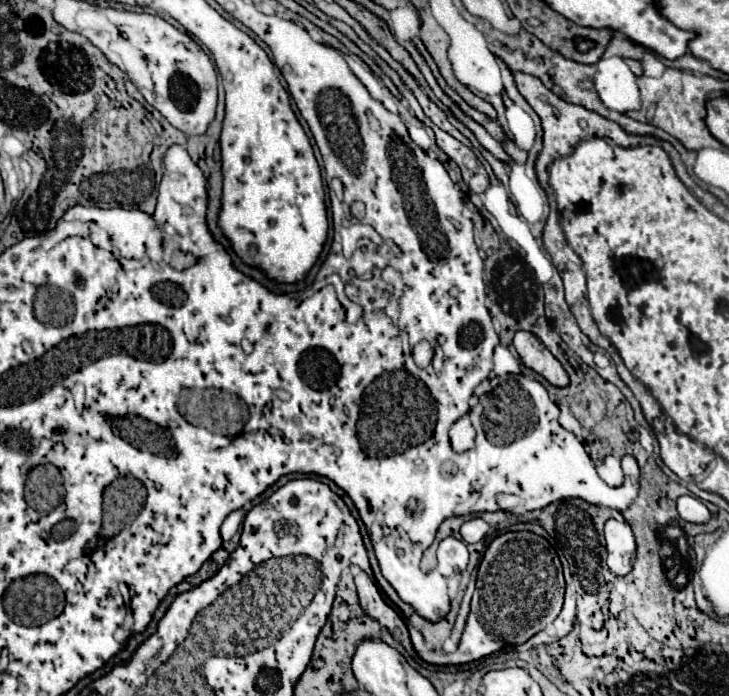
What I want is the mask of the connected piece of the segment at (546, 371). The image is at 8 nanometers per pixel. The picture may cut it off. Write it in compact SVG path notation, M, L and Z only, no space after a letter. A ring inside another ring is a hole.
M518 330L514 336L514 348L520 354L524 366L532 368L536 374L544 376L554 386L568 386L570 380L566 370L534 334Z

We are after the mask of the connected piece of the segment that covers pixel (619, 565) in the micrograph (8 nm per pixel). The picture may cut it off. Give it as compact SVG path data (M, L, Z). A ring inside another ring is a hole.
M610 518L604 528L606 550L608 550L608 568L616 576L626 576L632 570L636 560L636 538L628 522Z

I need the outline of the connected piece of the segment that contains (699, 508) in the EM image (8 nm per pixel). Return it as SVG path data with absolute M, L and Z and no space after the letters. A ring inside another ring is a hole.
M683 495L679 497L676 506L680 517L688 522L702 524L702 522L708 522L708 518L710 518L708 508L702 504L702 500L698 500L694 496Z

